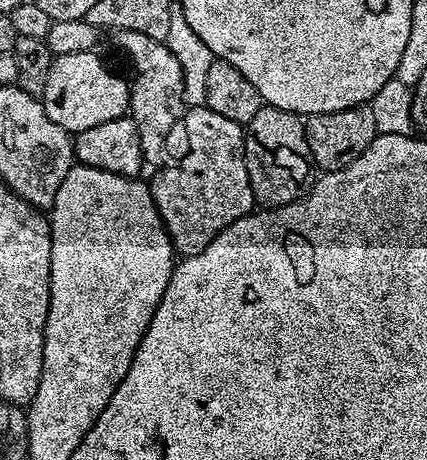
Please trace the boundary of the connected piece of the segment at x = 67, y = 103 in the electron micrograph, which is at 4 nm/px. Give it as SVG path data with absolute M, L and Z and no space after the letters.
M94 51L57 56L48 73L48 85L44 85L40 98L46 116L71 133L123 118L132 103L129 82L113 75Z

